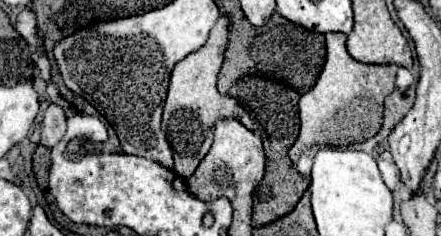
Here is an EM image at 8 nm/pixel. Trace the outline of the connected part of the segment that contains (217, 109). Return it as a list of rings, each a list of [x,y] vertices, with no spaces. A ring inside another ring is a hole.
[[[220,16],[216,26],[210,32],[208,42],[188,54],[184,60],[180,60],[170,78],[164,114],[162,114],[162,130],[168,136],[168,142],[174,152],[174,172],[182,178],[188,178],[198,168],[200,160],[206,156],[206,152],[212,146],[212,130],[214,122],[220,118],[236,118],[246,128],[254,130],[254,122],[248,116],[248,112],[232,98],[232,96],[220,96],[216,90],[218,72],[224,60],[224,52],[228,44],[228,18]]]

